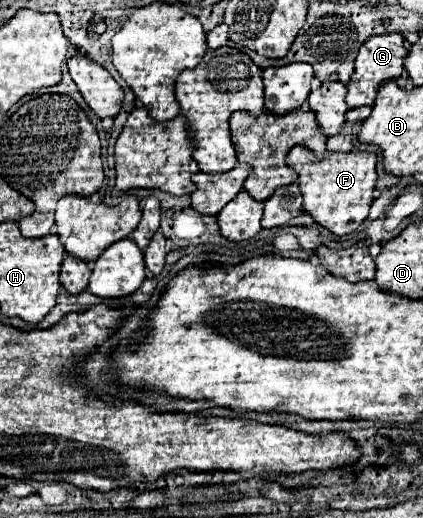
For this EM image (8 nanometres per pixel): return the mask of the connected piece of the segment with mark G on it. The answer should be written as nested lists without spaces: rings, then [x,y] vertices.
[[[383,34],[383,36],[371,36],[359,50],[355,58],[355,72],[347,84],[347,104],[349,108],[361,108],[361,106],[373,106],[375,94],[379,86],[387,80],[395,80],[399,88],[405,88],[407,84],[407,72],[403,68],[403,60],[407,56],[405,38],[401,34]]]

